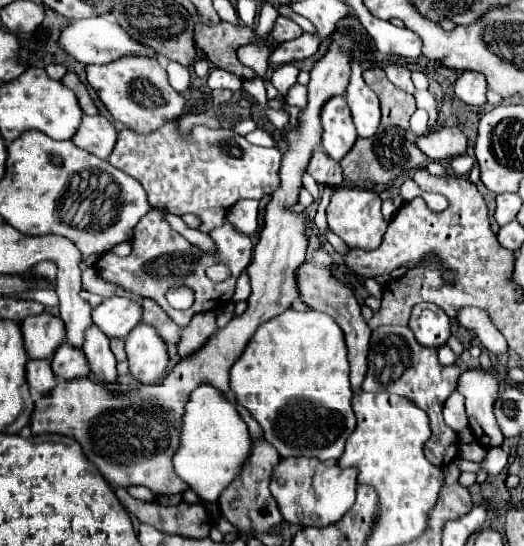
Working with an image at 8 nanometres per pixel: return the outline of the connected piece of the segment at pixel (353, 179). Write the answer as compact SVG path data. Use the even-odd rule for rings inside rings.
M380 67L364 71L362 77L364 77L366 85L380 99L382 121L380 121L380 127L378 127L376 135L368 137L368 139L358 139L354 143L352 151L340 161L340 165L342 165L342 171L344 171L344 181L346 183L356 185L362 179L362 181L370 181L370 183L388 185L390 181L406 175L412 169L418 169L420 165L424 165L428 161L428 155L422 153L420 147L416 145L418 135L414 135L410 131L410 117L416 111L416 103L414 103L414 97L410 93L406 93L406 91L398 89L394 83L390 83Z

